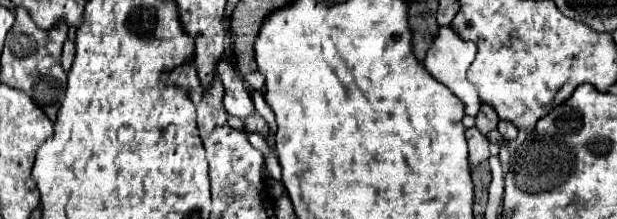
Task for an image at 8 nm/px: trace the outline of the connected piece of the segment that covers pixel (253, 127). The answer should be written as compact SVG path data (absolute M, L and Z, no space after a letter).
M253 113L251 117L247 117L245 119L245 127L247 127L247 131L257 131L259 135L267 135L267 131L269 131L269 125L267 125L267 121L261 117L261 115L257 115L257 113Z

